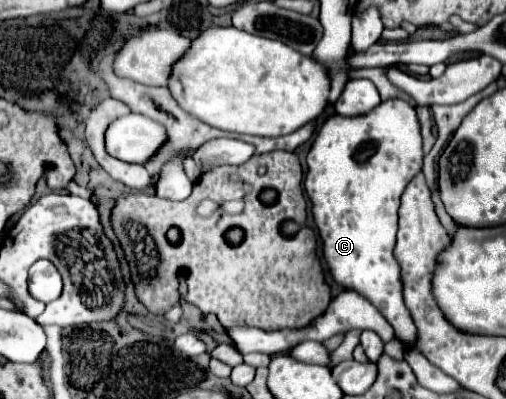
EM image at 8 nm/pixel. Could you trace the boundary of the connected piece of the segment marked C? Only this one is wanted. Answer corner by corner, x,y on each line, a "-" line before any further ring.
394,98
390,102
382,102
370,114
364,116
342,118
334,114
318,130
314,144
308,152
306,164
308,174
304,180
304,190
312,202
312,216
322,238
322,252
330,276
342,288
354,290
366,300
370,300
392,324
396,338
410,348
416,340
416,326
402,300
400,266
392,250
396,244
400,196
412,174
418,174
422,170
422,138
416,120
416,110
408,102

